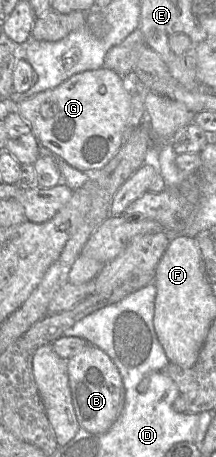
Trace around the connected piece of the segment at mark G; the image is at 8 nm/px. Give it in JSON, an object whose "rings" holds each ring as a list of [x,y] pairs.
{"rings":[[[100,68],[76,74],[56,88],[18,100],[17,112],[30,125],[40,146],[52,152],[57,160],[91,173],[102,170],[128,136],[131,94],[121,76]]]}

